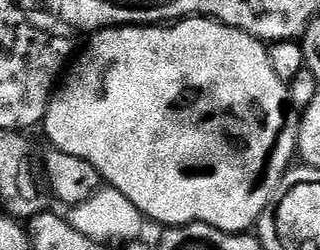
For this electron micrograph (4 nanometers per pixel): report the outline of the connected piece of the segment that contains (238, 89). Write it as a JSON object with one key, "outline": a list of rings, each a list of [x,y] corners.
{"outline":[[[200,17],[185,18],[164,26],[110,26],[108,30],[94,31],[88,38],[91,39],[88,40],[83,55],[80,58],[78,55],[66,71],[61,85],[52,94],[47,114],[43,117],[41,130],[47,133],[50,145],[69,156],[81,156],[81,160],[89,160],[89,164],[97,168],[100,179],[110,189],[121,192],[125,200],[139,209],[144,219],[151,221],[152,218],[153,221],[160,222],[160,227],[204,222],[230,234],[250,231],[258,223],[261,212],[269,204],[279,181],[292,165],[299,144],[301,114],[291,103],[288,83],[283,82],[281,76],[273,72],[273,64],[269,64],[267,46],[243,30],[224,26],[213,18]]]}

